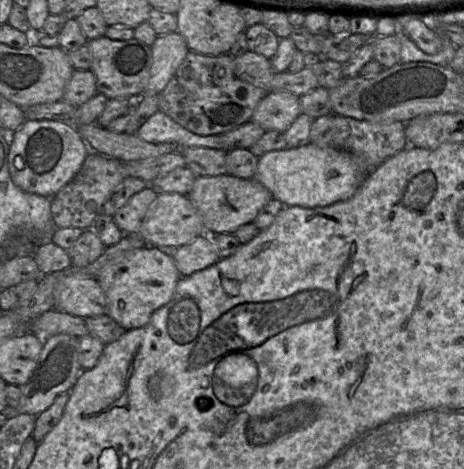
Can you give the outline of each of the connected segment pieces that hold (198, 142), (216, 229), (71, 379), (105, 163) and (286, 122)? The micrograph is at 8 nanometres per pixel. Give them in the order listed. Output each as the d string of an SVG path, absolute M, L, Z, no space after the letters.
M161 111L154 113L136 132L149 143L174 143L180 147L205 147L224 150L221 135L202 136L185 129Z
M229 174L197 176L188 195L202 217L205 233L233 234L241 225L252 223L260 210L271 200L271 193L256 179L242 179Z
M58 334L44 339L43 349L34 374L26 384L19 386L22 392L19 405L15 409L7 407L3 413L7 417L17 414L38 416L49 408L60 394L70 392L82 372L78 360L78 345L79 337L69 334Z
M90 151L73 179L51 198L51 213L55 228L92 229L104 203L126 178L124 162Z
M268 92L249 121L266 131L286 131L301 114L299 97L290 92Z

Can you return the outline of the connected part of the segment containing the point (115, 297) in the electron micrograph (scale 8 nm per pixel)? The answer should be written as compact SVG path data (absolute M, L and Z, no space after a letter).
M145 246L123 253L102 268L97 281L107 300L107 315L126 331L145 326L157 309L167 304L173 297L181 275L170 251Z

